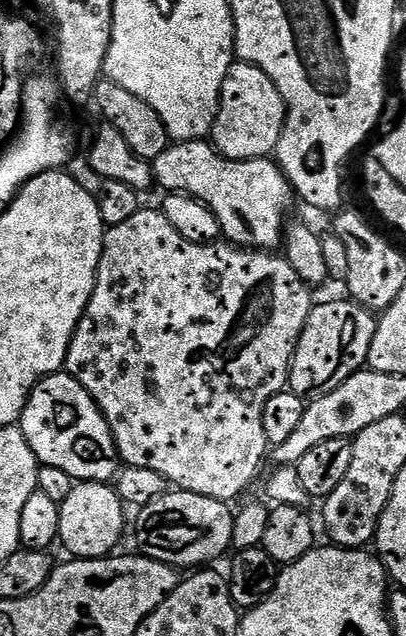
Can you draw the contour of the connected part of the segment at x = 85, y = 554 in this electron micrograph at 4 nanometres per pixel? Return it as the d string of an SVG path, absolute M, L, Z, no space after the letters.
M102 481L78 482L73 491L69 491L65 503L59 505L58 544L64 545L75 559L112 556L123 537L123 524L129 521L123 512L123 500L110 484Z

